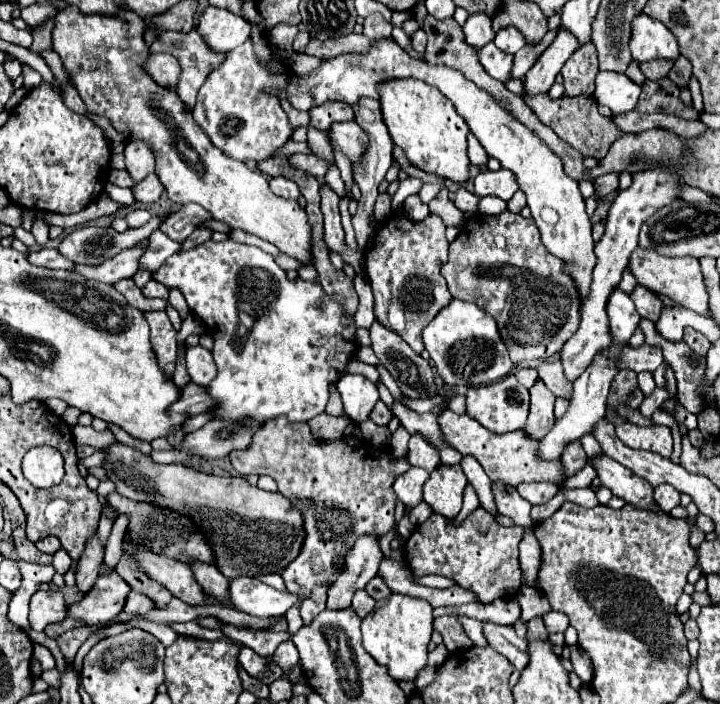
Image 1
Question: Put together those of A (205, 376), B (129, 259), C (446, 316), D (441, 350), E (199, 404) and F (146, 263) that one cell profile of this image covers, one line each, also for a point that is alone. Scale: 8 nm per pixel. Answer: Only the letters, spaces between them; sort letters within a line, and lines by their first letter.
A
B
C D
E
F

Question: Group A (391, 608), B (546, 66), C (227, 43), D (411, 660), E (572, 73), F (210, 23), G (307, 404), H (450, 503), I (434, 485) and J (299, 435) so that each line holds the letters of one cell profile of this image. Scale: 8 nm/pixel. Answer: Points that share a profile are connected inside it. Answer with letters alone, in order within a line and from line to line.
A D
B
C F
E
G
H I
J

